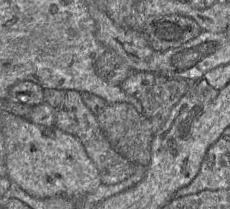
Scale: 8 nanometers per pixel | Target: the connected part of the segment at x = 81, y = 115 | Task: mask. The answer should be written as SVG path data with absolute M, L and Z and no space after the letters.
M74 90L66 91L63 109L65 109L67 112L71 113L74 116L78 125L76 137L83 145L90 159L94 162L99 172L102 184L117 184L127 179L133 174L135 165L123 156L121 156L111 147L109 141L100 129L97 116L94 115L90 111L90 109L84 104L80 92Z

